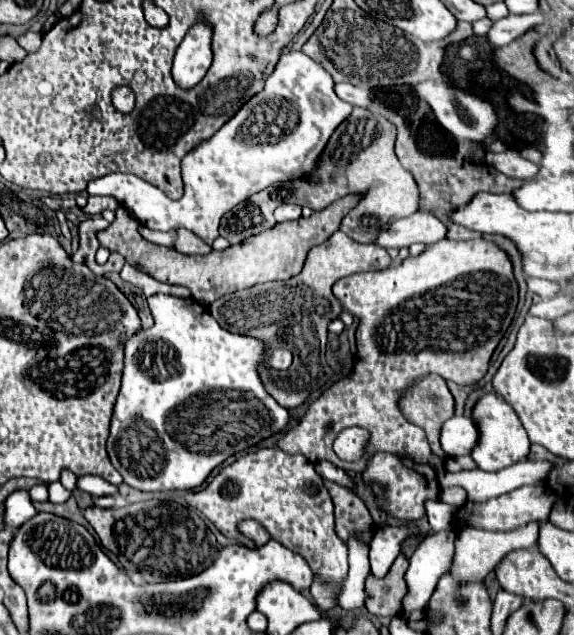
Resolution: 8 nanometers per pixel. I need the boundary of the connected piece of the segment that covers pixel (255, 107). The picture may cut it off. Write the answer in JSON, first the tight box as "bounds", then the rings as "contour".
{"bounds":[87,52,351,244],"contour":[[[287,52],[279,58],[273,74],[269,74],[265,88],[245,102],[209,140],[185,154],[181,162],[185,194],[181,200],[169,200],[169,196],[139,176],[121,172],[91,180],[87,192],[89,196],[113,196],[151,230],[187,228],[211,244],[217,238],[219,218],[227,210],[271,184],[305,176],[315,166],[333,130],[351,110],[351,104],[335,94],[333,78],[321,64],[303,52]]]}

